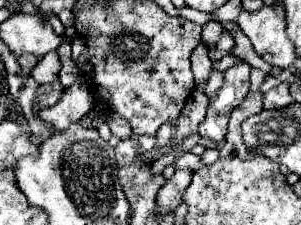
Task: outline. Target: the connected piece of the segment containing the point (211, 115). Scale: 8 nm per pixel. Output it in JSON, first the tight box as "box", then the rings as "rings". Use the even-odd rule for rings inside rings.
{"box":[199,62,251,142],"rings":[[[247,62],[233,64],[225,72],[225,82],[211,96],[207,116],[205,116],[203,124],[199,126],[201,138],[211,140],[211,142],[221,142],[225,138],[231,110],[237,108],[249,92],[249,86],[251,86],[249,74],[251,74],[251,66]]]}

